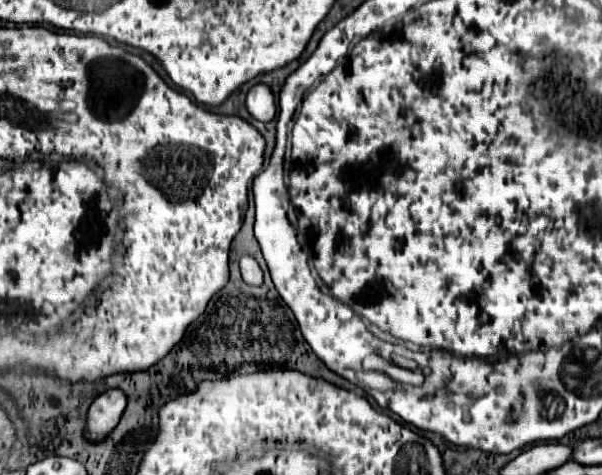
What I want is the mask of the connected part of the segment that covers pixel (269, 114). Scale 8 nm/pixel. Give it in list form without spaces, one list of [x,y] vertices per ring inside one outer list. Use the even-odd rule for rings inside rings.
[[[256,84],[248,96],[246,96],[246,110],[248,114],[258,120],[268,124],[274,116],[276,116],[276,106],[274,106],[274,96],[270,92],[268,86],[264,84]]]

